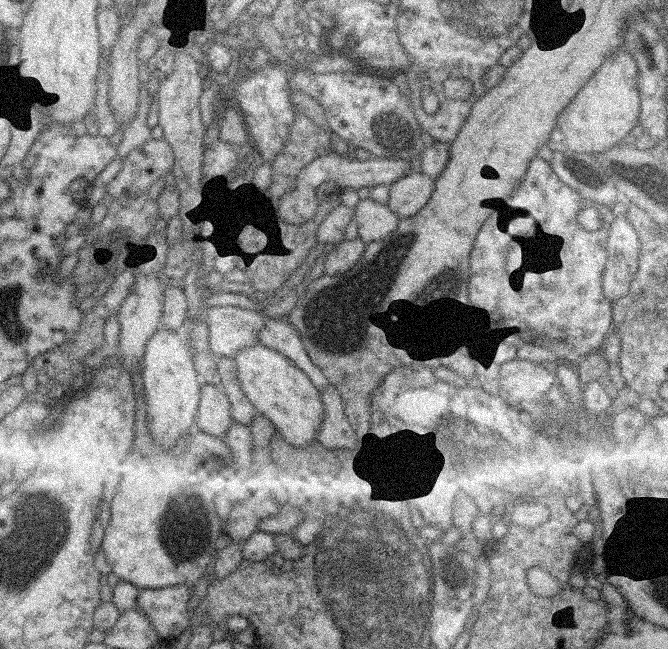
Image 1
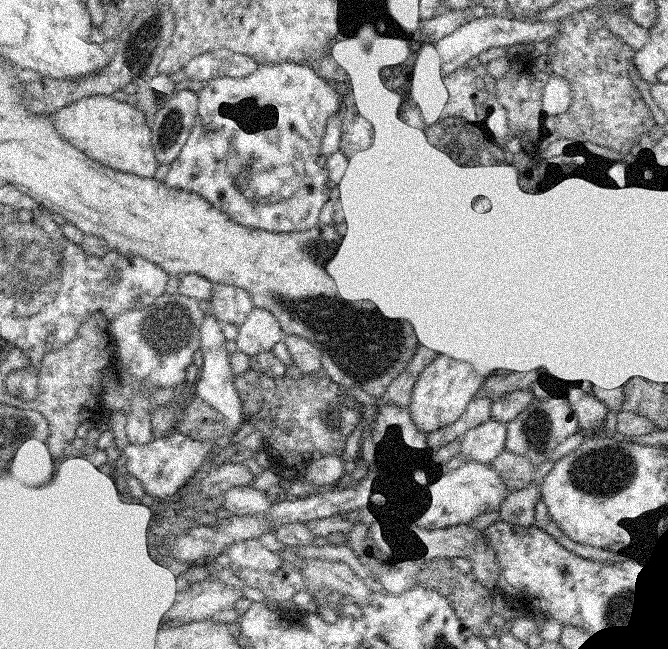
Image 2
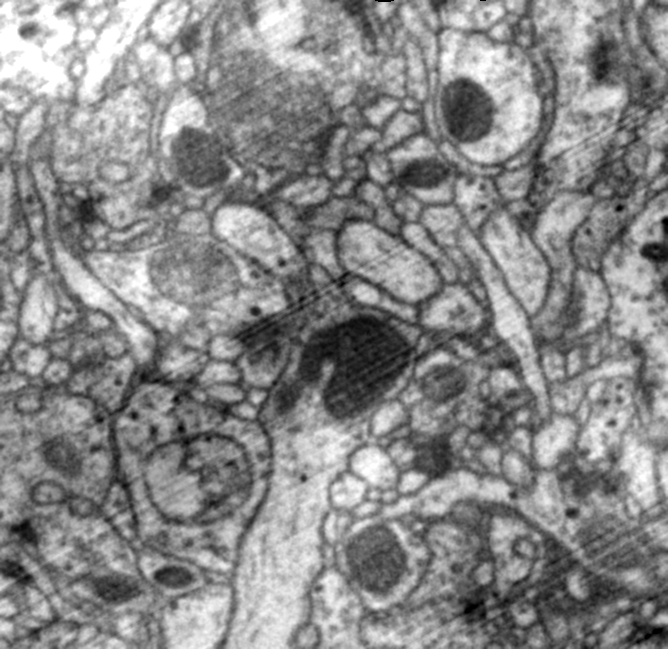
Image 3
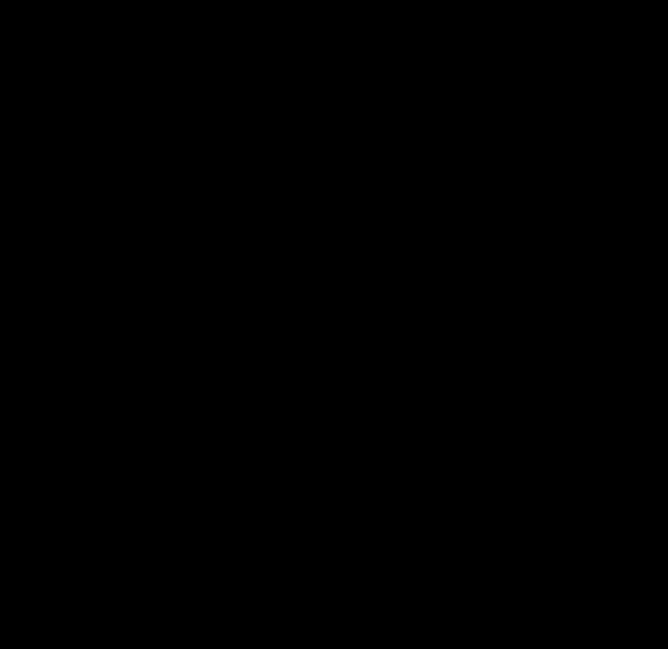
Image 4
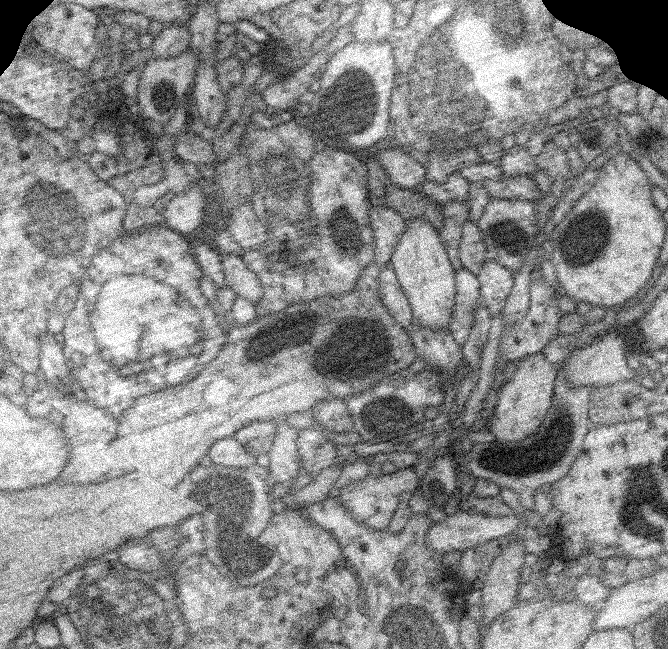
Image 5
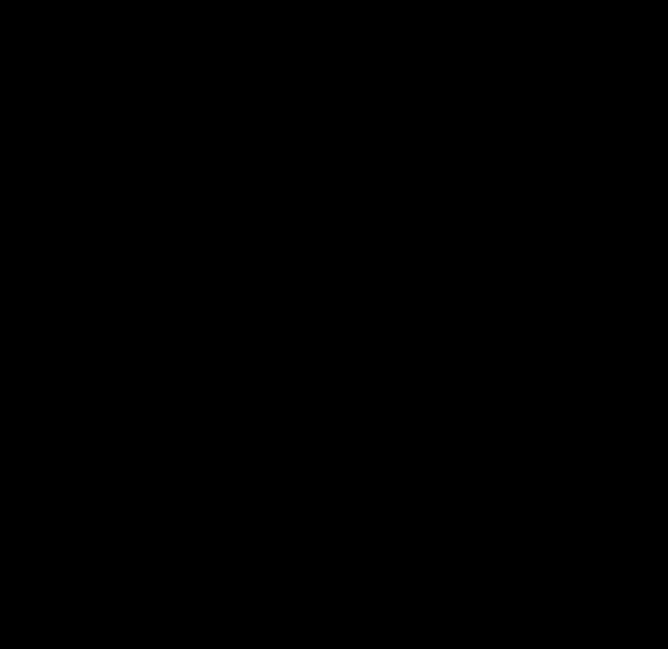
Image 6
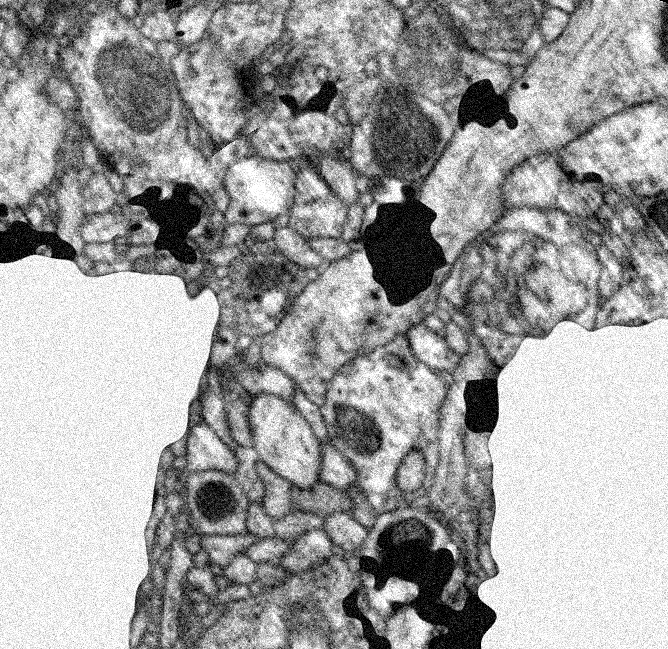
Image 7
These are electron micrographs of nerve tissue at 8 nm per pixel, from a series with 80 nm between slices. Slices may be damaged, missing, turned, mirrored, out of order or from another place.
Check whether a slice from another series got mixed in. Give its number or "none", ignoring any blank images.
none

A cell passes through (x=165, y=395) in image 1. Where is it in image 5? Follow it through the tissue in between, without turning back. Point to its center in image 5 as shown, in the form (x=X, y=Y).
(x=522, y=402)

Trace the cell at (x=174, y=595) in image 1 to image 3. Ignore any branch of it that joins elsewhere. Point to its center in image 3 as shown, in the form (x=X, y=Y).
(x=456, y=9)

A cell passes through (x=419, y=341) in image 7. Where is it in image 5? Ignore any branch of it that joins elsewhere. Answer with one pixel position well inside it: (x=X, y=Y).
(x=243, y=282)

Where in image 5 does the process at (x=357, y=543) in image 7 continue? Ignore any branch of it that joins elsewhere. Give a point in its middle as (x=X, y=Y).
(x=404, y=171)

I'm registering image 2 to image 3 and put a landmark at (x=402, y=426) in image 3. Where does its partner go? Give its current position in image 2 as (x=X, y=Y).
(x=294, y=369)

